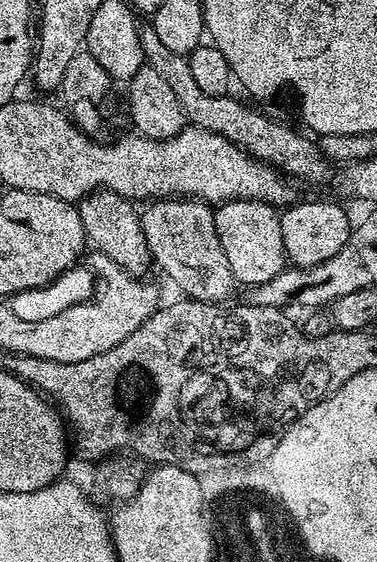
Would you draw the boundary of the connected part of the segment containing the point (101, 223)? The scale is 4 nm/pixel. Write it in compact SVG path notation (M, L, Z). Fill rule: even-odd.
M97 189L79 202L78 208L87 244L95 252L106 254L134 275L145 274L143 272L152 263L151 253L142 231L139 210L133 202L109 189Z

